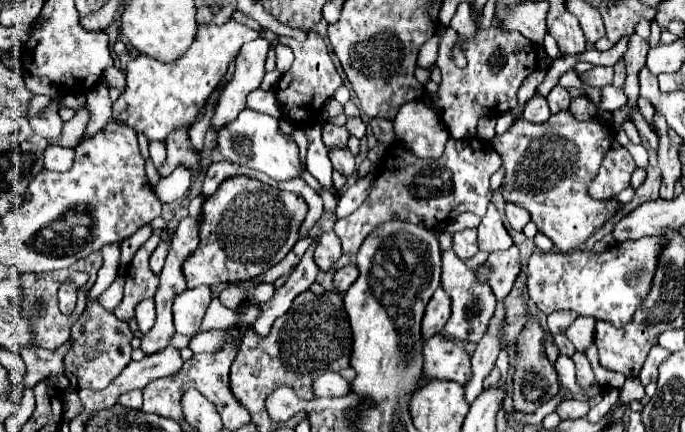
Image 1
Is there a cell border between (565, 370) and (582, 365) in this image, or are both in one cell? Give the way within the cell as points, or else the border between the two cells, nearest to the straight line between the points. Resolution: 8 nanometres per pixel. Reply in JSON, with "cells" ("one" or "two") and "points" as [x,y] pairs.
{"cells":"two","points":[[572,357],[578,384],[583,388],[583,393],[589,399]]}

